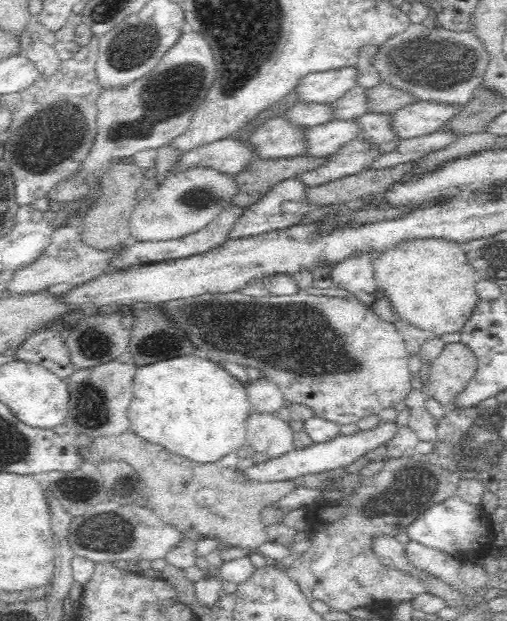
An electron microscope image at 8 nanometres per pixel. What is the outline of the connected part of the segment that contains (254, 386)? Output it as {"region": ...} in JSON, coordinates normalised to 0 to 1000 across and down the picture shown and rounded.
{"region":[[[523,605],[485,618],[493,649],[503,665],[540,670],[548,659],[566,652],[558,633]]]}

